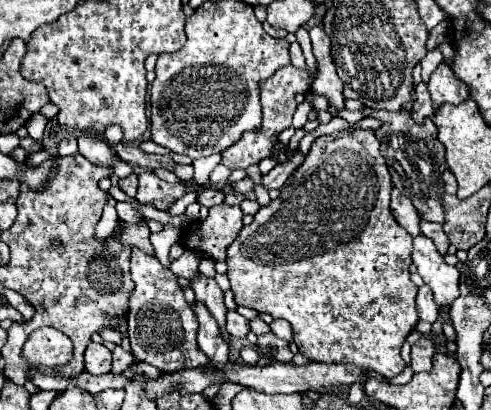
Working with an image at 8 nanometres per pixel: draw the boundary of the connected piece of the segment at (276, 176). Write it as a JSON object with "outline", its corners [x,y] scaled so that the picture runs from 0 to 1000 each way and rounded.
{"outline":[[[607,361],[595,371],[595,385],[587,390],[587,395],[578,395],[578,400],[566,400],[550,424],[542,424],[542,429],[534,429],[534,449],[546,459],[546,463],[554,463],[554,459],[574,459],[578,449],[582,449],[582,439],[587,439],[587,429],[595,429],[595,420],[615,400],[615,390],[619,390],[619,380],[607,371]]]}

